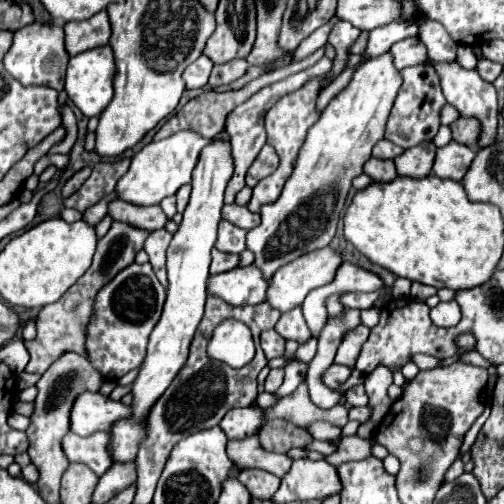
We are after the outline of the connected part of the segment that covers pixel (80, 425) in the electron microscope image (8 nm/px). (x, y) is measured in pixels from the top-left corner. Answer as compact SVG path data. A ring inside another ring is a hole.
M82 392L72 404L70 430L78 436L90 436L94 432L108 432L110 426L126 418L130 408L112 398L104 398L100 392Z

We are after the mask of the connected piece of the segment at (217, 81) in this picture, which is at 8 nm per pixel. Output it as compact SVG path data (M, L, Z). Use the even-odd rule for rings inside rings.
M230 60L230 64L218 64L212 68L212 76L210 76L210 86L212 88L218 88L222 84L230 84L234 82L236 78L244 76L248 68L248 62L246 60Z

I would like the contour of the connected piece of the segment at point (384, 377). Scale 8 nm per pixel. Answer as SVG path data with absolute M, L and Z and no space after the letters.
M379 365L365 375L363 384L368 395L368 408L372 410L370 422L378 424L392 406L392 398L388 396L388 386L392 384L392 370L388 366Z

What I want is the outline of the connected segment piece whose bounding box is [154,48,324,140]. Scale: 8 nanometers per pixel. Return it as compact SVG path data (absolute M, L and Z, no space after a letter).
M320 48L318 52L314 52L312 56L308 56L304 60L289 64L286 68L280 68L280 70L274 70L274 72L270 72L270 74L264 74L264 76L260 76L260 78L248 82L244 88L234 90L234 92L216 92L216 90L202 92L202 94L198 94L196 98L192 98L184 108L180 108L174 116L170 116L170 118L162 124L162 128L156 132L154 140L168 138L168 136L172 136L172 134L176 134L176 132L180 132L180 130L192 130L192 132L200 132L200 136L204 136L204 138L212 138L212 136L216 136L216 134L224 128L224 116L226 116L228 112L232 112L234 106L238 106L238 104L242 104L244 100L248 100L248 98L250 98L254 92L258 92L260 88L264 88L264 86L268 86L268 84L272 84L272 82L278 82L278 80L282 80L282 78L286 78L286 76L313 66L322 56L324 56L324 48Z

